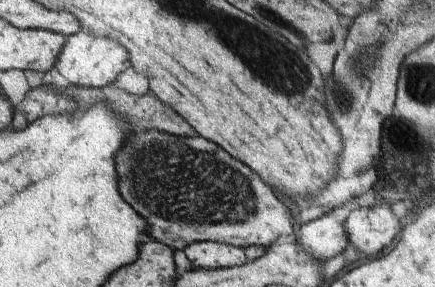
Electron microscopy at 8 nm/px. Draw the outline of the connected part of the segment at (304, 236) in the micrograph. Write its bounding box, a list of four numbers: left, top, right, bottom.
[294,212,349,262]

